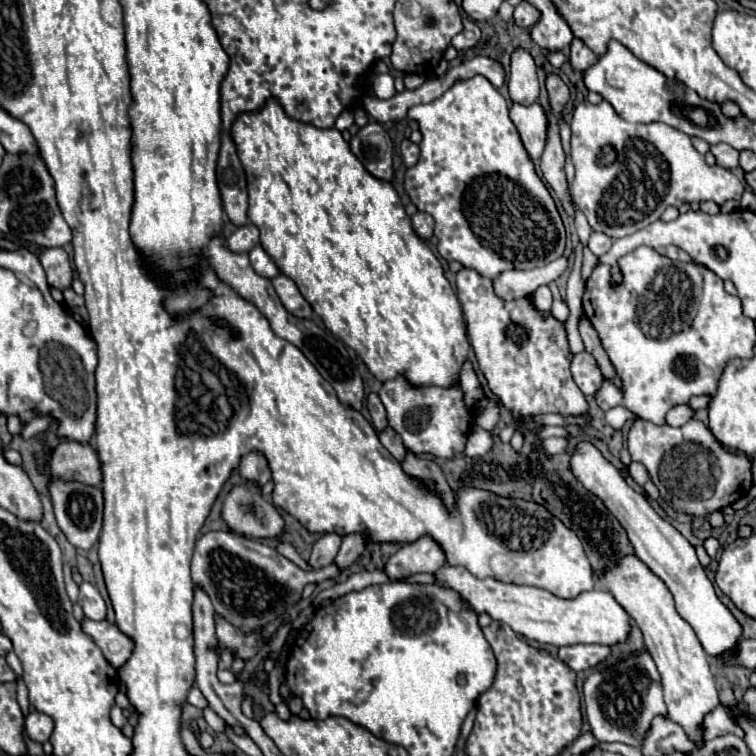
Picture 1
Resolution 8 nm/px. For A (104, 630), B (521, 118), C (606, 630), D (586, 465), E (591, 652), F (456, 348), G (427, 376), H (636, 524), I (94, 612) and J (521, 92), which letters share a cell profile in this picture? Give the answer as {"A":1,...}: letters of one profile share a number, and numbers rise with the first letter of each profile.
{"A":1,"B":2,"C":3,"D":4,"E":5,"F":6,"G":6,"H":4,"I":7,"J":8}

